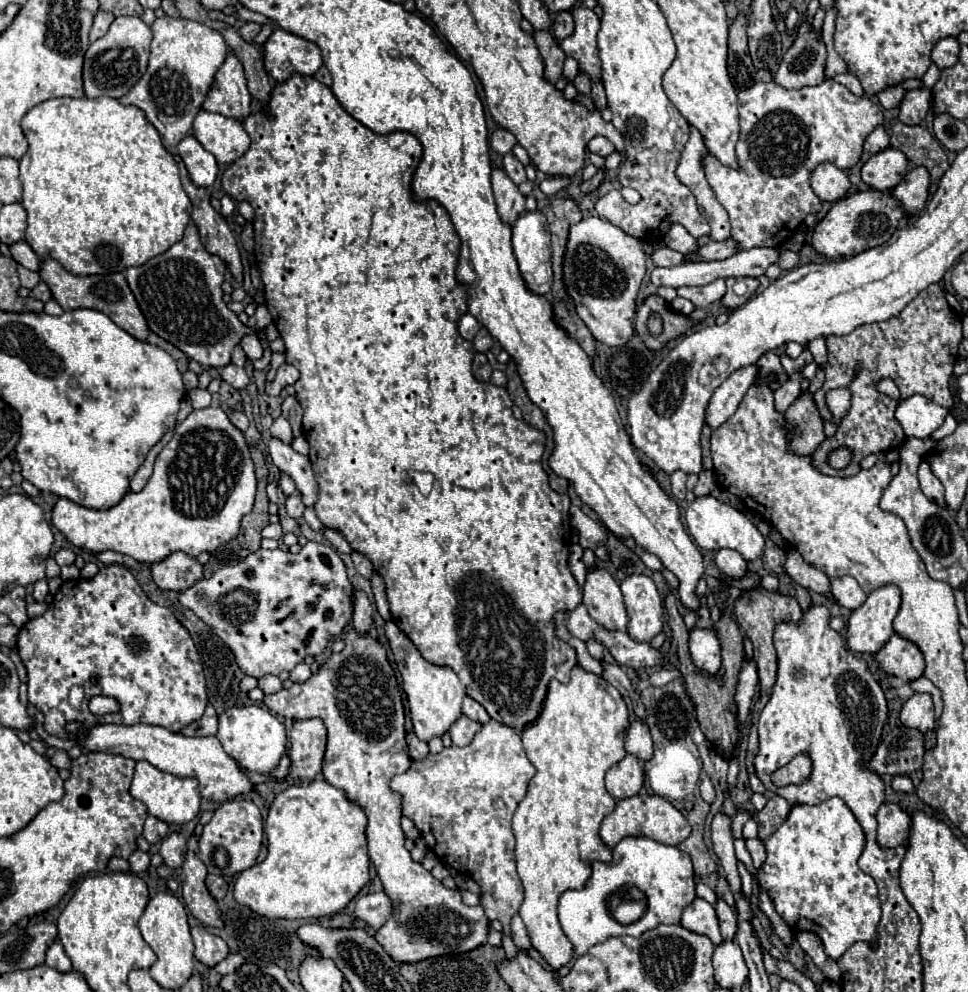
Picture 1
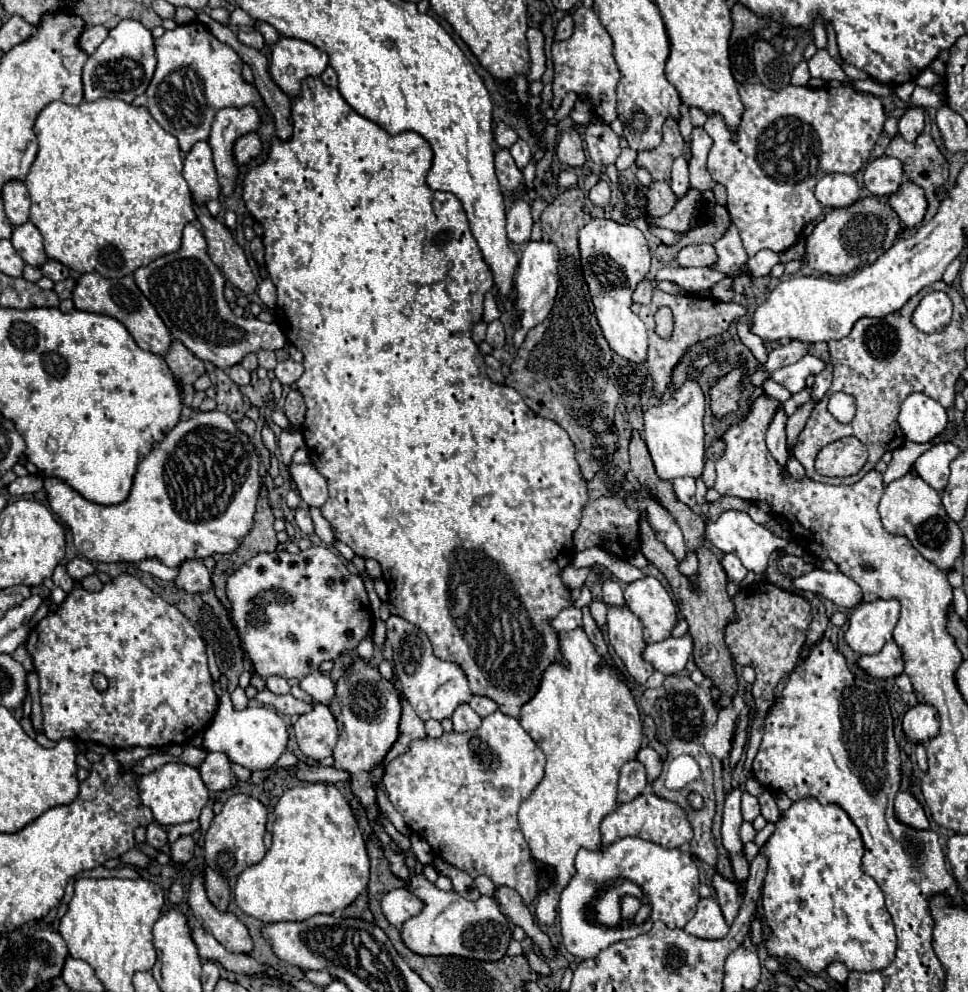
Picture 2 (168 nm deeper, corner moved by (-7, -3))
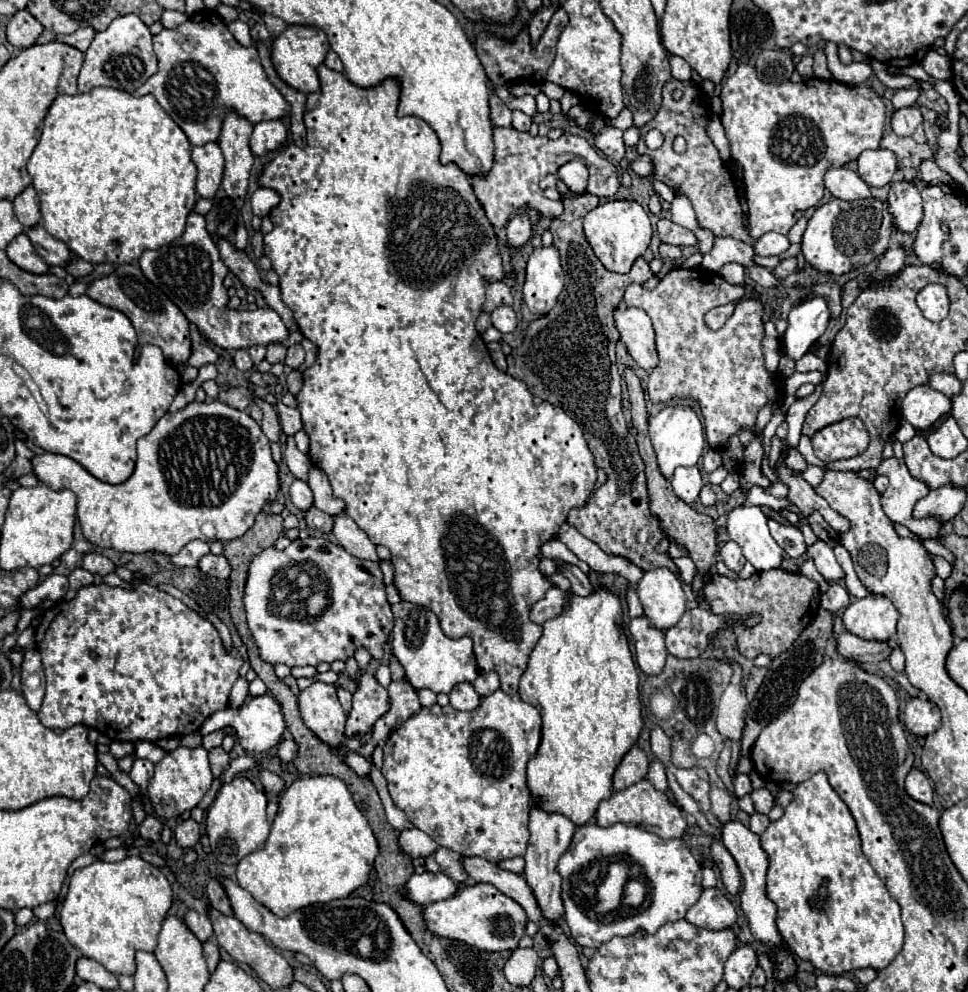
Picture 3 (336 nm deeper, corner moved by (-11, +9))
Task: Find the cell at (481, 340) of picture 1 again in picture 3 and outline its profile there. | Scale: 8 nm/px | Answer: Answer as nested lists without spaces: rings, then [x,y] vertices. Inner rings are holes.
[[[502,305],[498,309],[492,311],[492,325],[500,331],[500,333],[512,333],[516,329],[516,315],[512,311],[512,307]]]

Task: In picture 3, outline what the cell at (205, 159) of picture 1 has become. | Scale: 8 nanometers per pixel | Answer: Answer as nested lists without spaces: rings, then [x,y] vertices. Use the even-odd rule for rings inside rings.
[[[206,143],[202,147],[192,147],[192,161],[198,169],[196,193],[204,199],[212,199],[218,191],[224,173],[224,157],[218,143]]]

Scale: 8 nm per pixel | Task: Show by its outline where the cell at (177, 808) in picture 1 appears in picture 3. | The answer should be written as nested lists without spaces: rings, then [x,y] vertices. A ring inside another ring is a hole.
[[[178,747],[170,753],[166,753],[166,757],[156,765],[156,771],[150,779],[148,785],[148,797],[154,805],[154,811],[160,819],[170,819],[170,817],[178,817],[184,811],[194,809],[202,797],[206,795],[206,791],[212,785],[212,773],[208,767],[208,755],[206,749],[196,747],[196,749],[188,749],[188,747]]]

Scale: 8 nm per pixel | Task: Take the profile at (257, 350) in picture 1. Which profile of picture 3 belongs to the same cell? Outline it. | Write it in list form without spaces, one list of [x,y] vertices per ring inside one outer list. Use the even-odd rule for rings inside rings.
[[[270,343],[266,349],[268,349],[268,353],[266,353],[266,361],[268,361],[268,363],[284,361],[284,357],[286,357],[286,349],[282,347],[282,343]]]

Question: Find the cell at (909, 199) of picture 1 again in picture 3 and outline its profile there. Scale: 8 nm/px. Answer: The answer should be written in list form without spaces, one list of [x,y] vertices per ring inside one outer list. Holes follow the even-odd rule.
[[[898,181],[890,185],[890,213],[900,231],[914,231],[922,221],[922,197],[914,183]]]

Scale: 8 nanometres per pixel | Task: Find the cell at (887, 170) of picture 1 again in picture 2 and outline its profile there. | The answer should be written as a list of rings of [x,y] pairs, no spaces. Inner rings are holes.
[[[878,157],[864,169],[864,187],[876,195],[892,195],[902,181],[902,163],[894,157]]]

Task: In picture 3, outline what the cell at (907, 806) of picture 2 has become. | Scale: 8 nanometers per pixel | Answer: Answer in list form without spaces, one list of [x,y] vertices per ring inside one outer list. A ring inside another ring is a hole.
[[[912,769],[906,777],[906,793],[924,803],[924,805],[932,805],[932,797],[934,797],[934,791],[932,791],[932,785],[930,785],[930,779],[918,771],[918,769]]]

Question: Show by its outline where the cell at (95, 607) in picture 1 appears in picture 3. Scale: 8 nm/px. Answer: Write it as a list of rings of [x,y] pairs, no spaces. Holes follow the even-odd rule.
[[[134,573],[130,585],[132,585],[132,589],[110,587],[106,583],[86,585],[76,593],[76,597],[72,601],[58,601],[54,607],[50,607],[48,611],[42,613],[40,619],[50,619],[48,625],[40,625],[36,629],[36,649],[42,655],[42,667],[44,667],[44,675],[46,675],[46,695],[42,701],[42,709],[38,713],[40,723],[44,727],[70,729],[74,725],[86,725],[90,729],[96,729],[96,731],[108,735],[114,741],[130,741],[130,743],[156,741],[162,737],[182,737],[188,733],[196,733],[200,729],[200,725],[206,721],[206,717],[210,717],[214,711],[228,707],[230,689],[236,683],[236,679],[240,677],[238,671],[244,663],[240,653],[236,649],[232,649],[232,653],[226,653],[222,647],[220,635],[210,621],[202,619],[196,611],[188,609],[182,601],[170,597],[166,591],[160,591],[156,585],[150,585],[146,575]]]

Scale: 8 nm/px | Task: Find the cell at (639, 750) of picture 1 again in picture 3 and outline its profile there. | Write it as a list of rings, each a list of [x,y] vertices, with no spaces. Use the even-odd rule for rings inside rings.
[[[654,759],[654,761],[650,763],[650,769],[648,769],[648,781],[650,781],[658,791],[664,791],[664,793],[670,797],[670,801],[674,801],[674,803],[676,803],[674,795],[668,791],[668,781],[666,781],[664,765],[662,765],[658,759]]]

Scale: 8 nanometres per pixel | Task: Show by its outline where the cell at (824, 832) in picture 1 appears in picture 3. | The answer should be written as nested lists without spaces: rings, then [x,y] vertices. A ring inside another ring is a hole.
[[[816,773],[814,777],[810,777],[808,781],[796,785],[794,789],[794,799],[790,801],[790,805],[784,809],[784,815],[778,821],[772,821],[768,825],[768,829],[760,835],[760,843],[762,849],[768,855],[768,879],[766,879],[766,895],[768,899],[776,905],[776,927],[778,933],[782,937],[782,941],[804,961],[810,961],[814,967],[822,969],[824,973],[834,973],[840,975],[844,971],[854,971],[854,969],[862,969],[862,967],[872,967],[872,969],[884,969],[902,949],[904,943],[904,927],[902,927],[902,919],[900,919],[900,905],[890,897],[884,881],[874,873],[870,861],[864,857],[862,849],[860,849],[860,835],[856,829],[856,821],[850,815],[850,809],[846,807],[846,803],[840,799],[840,795],[830,787],[826,773]]]

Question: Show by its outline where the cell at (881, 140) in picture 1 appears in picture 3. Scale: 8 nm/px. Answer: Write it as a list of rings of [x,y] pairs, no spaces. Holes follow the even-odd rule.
[[[898,89],[892,97],[892,105],[894,105],[894,109],[910,107],[916,103],[918,95],[920,95],[920,89]]]

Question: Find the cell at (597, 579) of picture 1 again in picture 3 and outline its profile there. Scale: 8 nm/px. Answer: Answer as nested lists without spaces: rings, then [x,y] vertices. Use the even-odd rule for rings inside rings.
[[[634,617],[628,625],[634,639],[635,660],[639,669],[646,675],[658,675],[666,663],[664,633],[650,627],[646,617]]]

